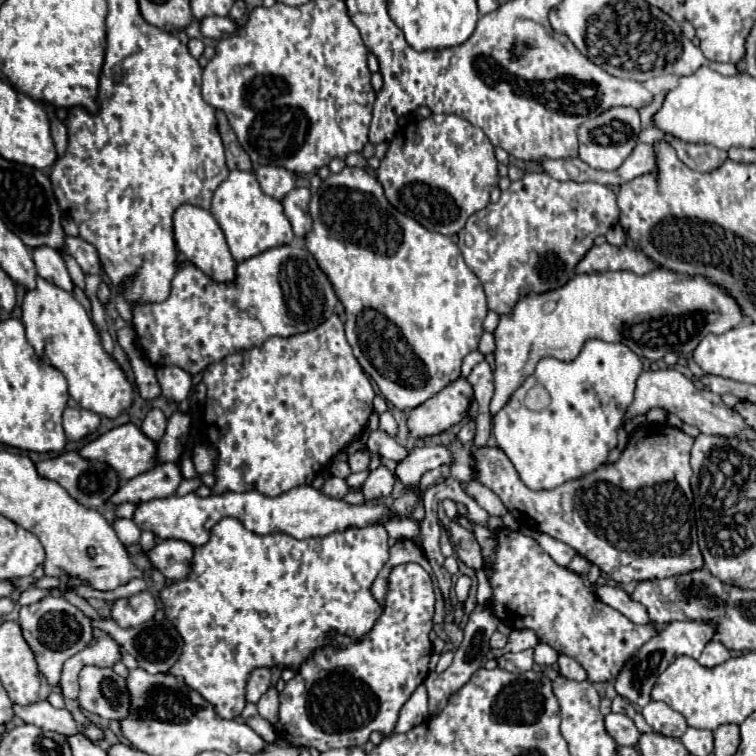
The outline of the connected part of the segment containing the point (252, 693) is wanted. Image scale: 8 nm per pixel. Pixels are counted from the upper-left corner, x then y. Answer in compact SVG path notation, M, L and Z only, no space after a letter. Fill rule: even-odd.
M257 667L251 671L249 679L247 679L247 687L245 687L245 693L247 693L247 701L251 703L257 703L259 697L271 687L271 671L267 667Z

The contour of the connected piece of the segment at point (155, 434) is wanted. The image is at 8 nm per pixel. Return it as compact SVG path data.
M151 409L151 411L147 413L147 417L143 419L141 431L143 431L149 439L159 441L159 439L163 437L163 433L165 433L165 427L167 427L167 419L165 419L163 411L161 411L161 409Z

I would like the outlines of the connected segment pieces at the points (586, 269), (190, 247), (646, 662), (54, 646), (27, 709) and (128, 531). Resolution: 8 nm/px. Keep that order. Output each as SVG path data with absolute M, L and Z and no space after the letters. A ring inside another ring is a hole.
M609 243L593 245L575 267L577 273L633 271L637 275L649 273L653 269L657 269L657 265L649 257L643 257L643 253L639 253L637 249L627 249L627 245L613 247Z
M181 205L173 213L173 231L175 231L175 245L177 249L193 263L197 265L203 273L207 273L211 279L219 283L229 283L235 279L235 259L229 253L229 247L225 243L225 235L221 227L217 225L215 217L197 205Z
M673 621L669 623L657 637L647 641L635 657L627 661L627 665L621 669L621 673L615 679L615 691L621 697L629 699L631 703L645 707L651 701L651 687L655 685L659 673L663 673L663 669L667 669L667 665L671 665L671 661L675 661L675 657L679 655L689 655L693 659L699 659L703 647L713 639L713 635L715 635L715 627L711 621Z
M49 595L49 597L39 599L37 603L21 607L19 625L23 629L25 641L29 643L29 647L35 653L39 671L47 677L49 685L57 685L59 677L61 677L63 663L93 641L91 619L81 609L71 605L65 597L51 597Z
M39 701L33 705L13 705L13 713L25 723L37 725L47 731L57 731L61 735L81 731L67 709L55 709L49 701Z
M115 519L115 521L111 523L111 527L113 527L113 531L117 533L117 537L119 537L119 541L121 541L123 545L137 543L139 537L141 537L139 527L137 527L131 519Z

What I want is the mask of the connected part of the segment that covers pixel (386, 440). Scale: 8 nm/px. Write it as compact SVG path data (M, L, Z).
M373 431L369 435L367 449L371 453L379 453L381 457L387 457L387 459L393 459L393 461L401 461L401 459L407 457L407 449L401 447L399 443L395 443L395 439L391 435L387 435L385 431Z

